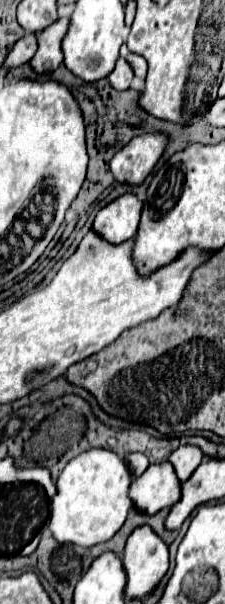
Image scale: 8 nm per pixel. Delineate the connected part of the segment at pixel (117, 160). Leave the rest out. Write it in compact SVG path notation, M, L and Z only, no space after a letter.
M141 134L135 136L125 148L121 148L111 160L111 172L121 184L141 184L167 146L165 134Z

